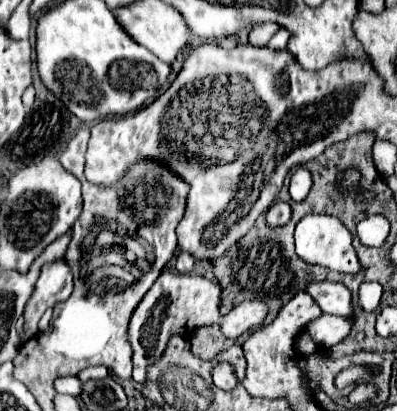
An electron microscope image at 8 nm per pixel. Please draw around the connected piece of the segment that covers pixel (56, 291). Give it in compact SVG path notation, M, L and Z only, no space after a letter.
M64 261L44 265L40 279L36 283L36 289L30 295L26 309L24 309L26 333L36 335L38 333L38 321L44 315L44 311L54 307L60 301L66 301L70 297L72 289L74 289L72 271Z

